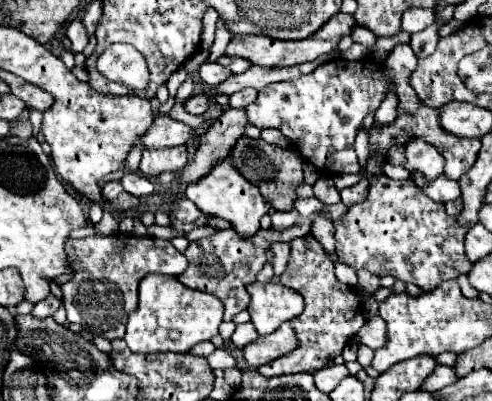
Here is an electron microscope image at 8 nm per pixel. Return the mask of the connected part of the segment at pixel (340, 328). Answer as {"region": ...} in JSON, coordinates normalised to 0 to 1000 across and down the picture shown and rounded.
{"region":[[[626,584],[589,603],[589,653],[577,683],[569,688],[569,708],[598,718],[622,748],[618,783],[598,793],[589,808],[602,818],[610,863],[593,883],[581,883],[549,908],[524,918],[533,938],[569,938],[569,933],[602,933],[650,923],[663,913],[663,893],[671,883],[695,883],[695,868],[715,848],[715,838],[740,813],[736,748],[728,728],[703,708],[695,708],[679,688],[679,658],[667,653],[667,638],[650,623],[650,608]]]}

